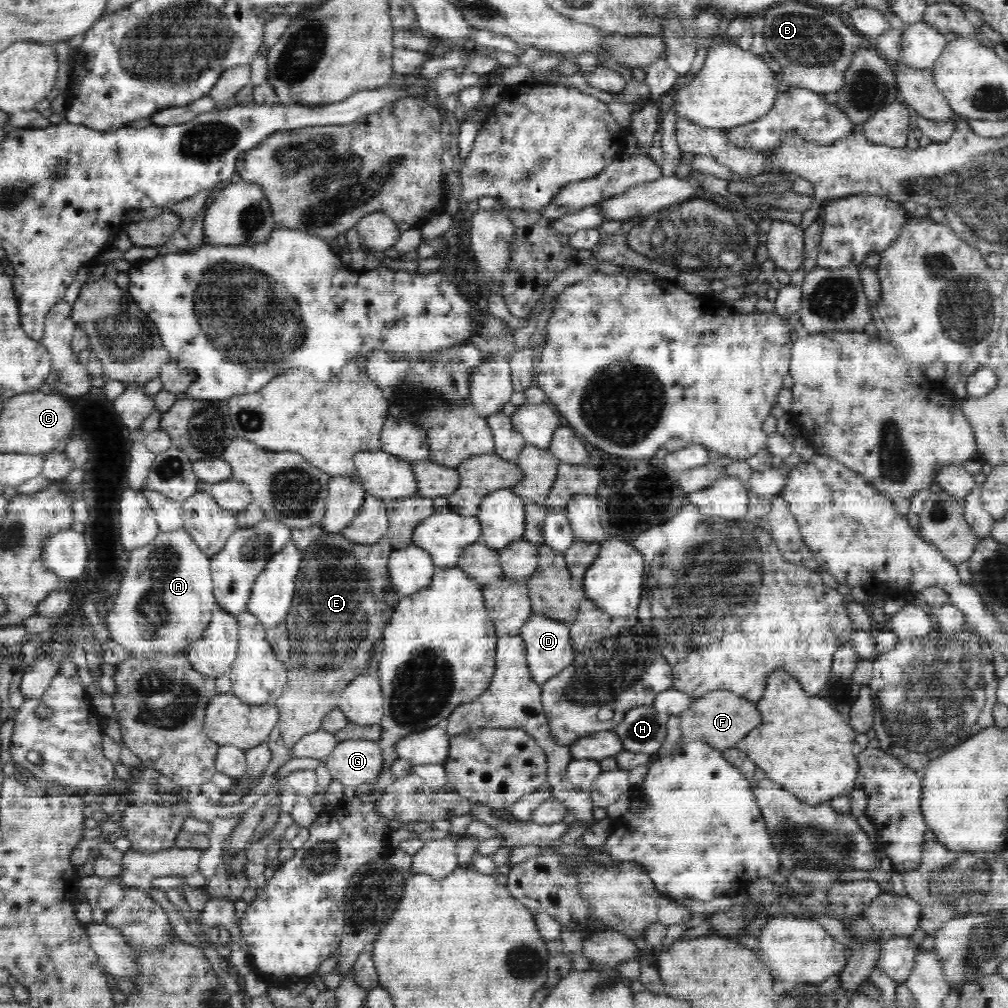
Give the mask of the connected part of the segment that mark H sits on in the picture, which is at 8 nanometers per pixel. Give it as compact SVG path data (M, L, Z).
M654 705L636 706L626 712L613 731L624 743L623 750L651 755L663 745L669 718L668 713L658 712Z

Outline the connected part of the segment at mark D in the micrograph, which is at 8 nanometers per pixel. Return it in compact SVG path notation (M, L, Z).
M533 613L520 629L519 635L525 641L526 661L534 681L542 684L556 676L563 668L569 667L575 660L577 650L573 647L569 625L566 621Z

